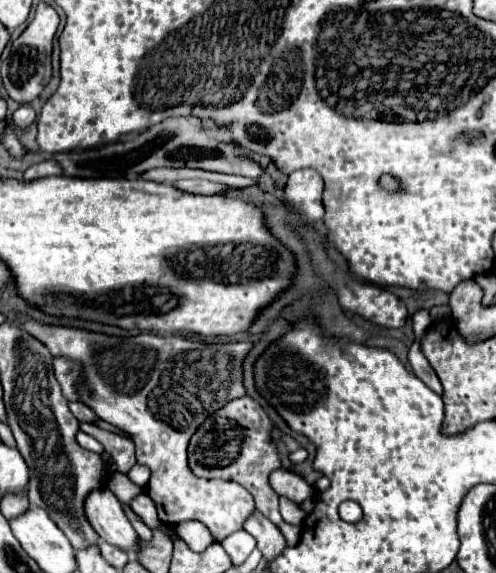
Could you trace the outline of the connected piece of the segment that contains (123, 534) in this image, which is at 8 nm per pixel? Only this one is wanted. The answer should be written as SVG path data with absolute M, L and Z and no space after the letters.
M109 488L95 490L87 496L85 514L95 532L105 542L119 546L121 550L129 550L131 554L139 554L141 550L139 536L133 530L127 514L123 512L121 502Z

